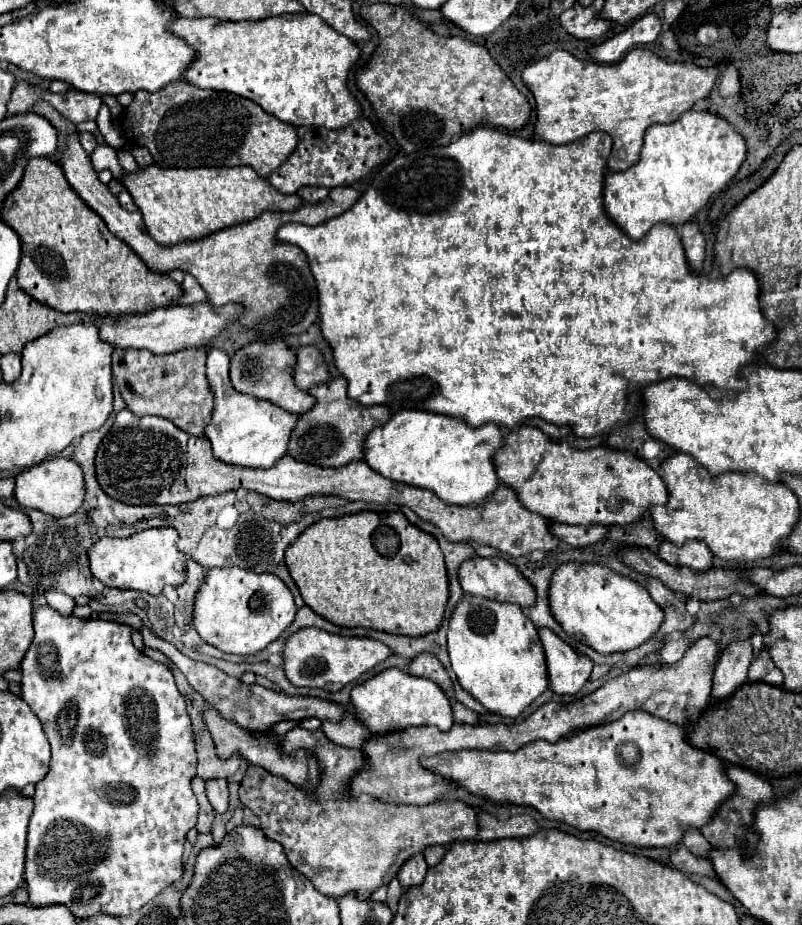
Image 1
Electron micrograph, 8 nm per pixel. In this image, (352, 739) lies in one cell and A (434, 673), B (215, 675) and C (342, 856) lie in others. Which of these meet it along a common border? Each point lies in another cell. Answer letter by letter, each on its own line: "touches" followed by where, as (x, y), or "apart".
A: apart
B: touches (333, 721)
C: touches (338, 743)

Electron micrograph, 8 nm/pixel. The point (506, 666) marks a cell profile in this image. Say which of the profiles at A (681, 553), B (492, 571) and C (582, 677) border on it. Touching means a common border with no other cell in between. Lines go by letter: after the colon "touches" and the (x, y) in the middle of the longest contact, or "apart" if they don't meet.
A: apart
B: touches (497, 600)
C: touches (545, 657)

